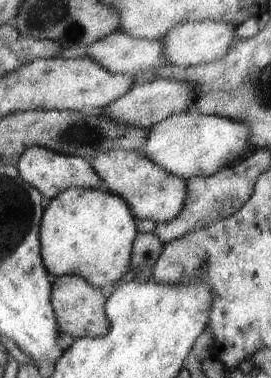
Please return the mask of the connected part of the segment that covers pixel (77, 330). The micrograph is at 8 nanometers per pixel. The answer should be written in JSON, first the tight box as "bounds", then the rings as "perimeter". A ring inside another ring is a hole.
{"bounds":[52,275,112,338],"perimeter":[[[64,275],[53,278],[52,306],[58,318],[59,332],[70,333],[75,338],[106,336],[112,325],[107,315],[107,297],[105,290],[96,288],[84,277]]]}

